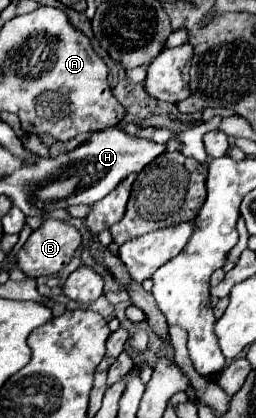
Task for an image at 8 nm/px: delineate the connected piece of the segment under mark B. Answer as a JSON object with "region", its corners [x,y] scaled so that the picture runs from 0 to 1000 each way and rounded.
{"region":[[[176,526],[152,550],[137,550],[113,574],[90,584],[90,593],[66,603],[66,636],[74,646],[113,660],[113,665],[152,665],[152,660],[191,660],[230,651],[246,636],[270,632],[285,603],[316,589],[316,560],[262,531],[230,526]]]}

